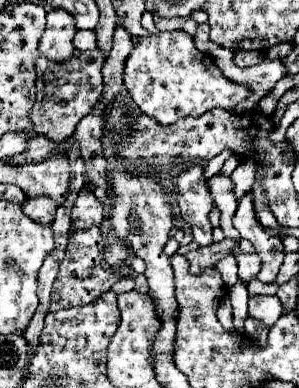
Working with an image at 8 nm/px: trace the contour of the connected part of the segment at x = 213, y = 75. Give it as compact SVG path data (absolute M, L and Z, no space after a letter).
M184 31L140 37L124 65L124 87L142 111L162 125L170 125L180 117L200 117L216 105L232 111L236 103L248 97L248 89L228 81L220 69L216 69L212 57L200 53L192 37Z

